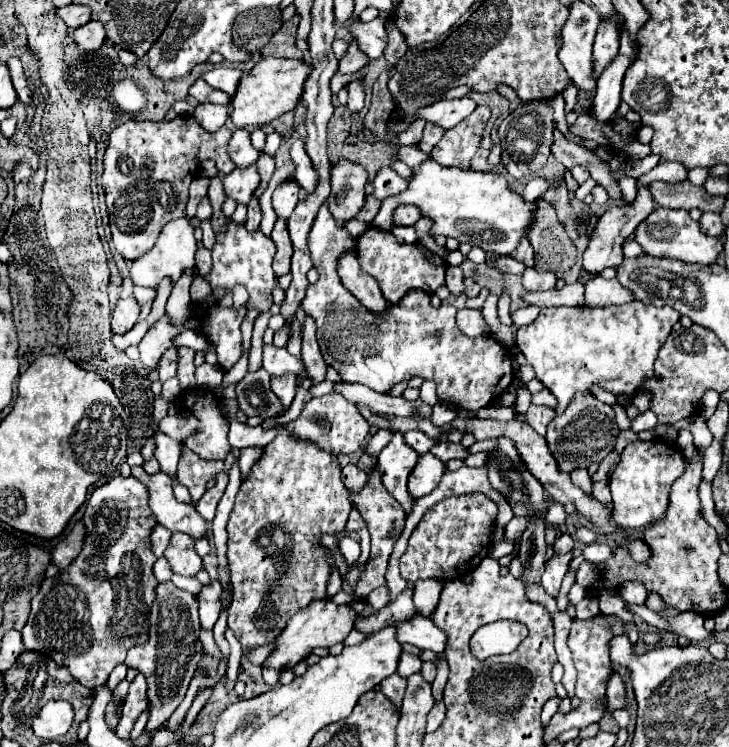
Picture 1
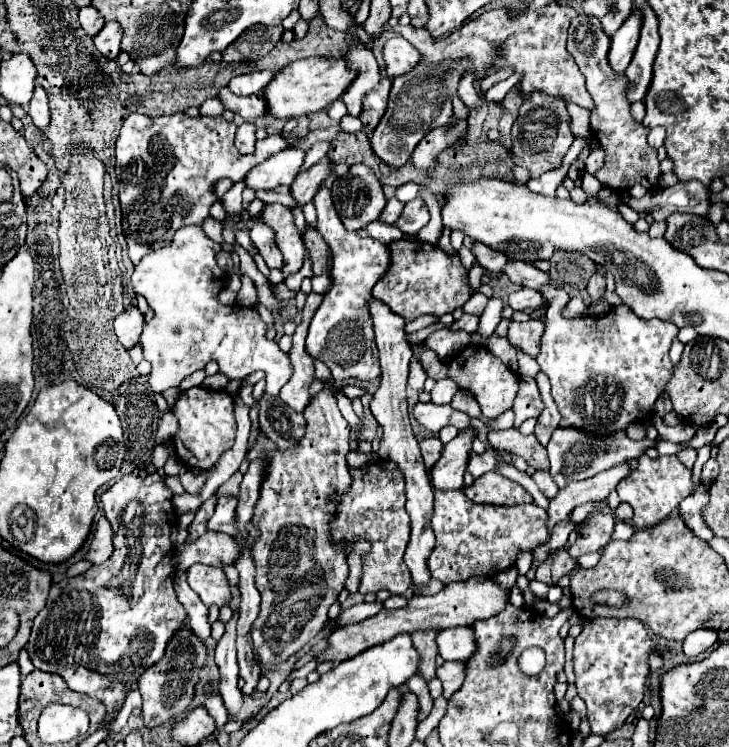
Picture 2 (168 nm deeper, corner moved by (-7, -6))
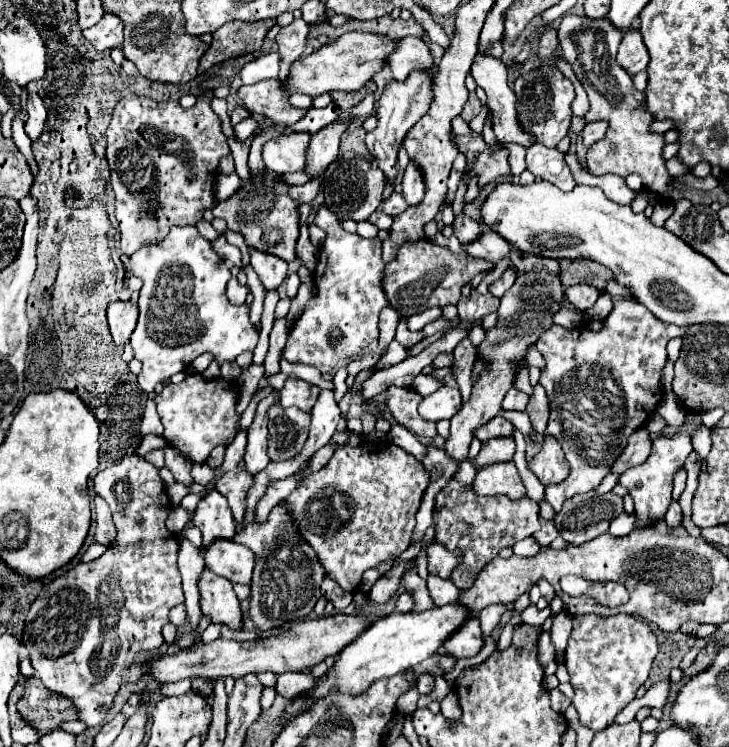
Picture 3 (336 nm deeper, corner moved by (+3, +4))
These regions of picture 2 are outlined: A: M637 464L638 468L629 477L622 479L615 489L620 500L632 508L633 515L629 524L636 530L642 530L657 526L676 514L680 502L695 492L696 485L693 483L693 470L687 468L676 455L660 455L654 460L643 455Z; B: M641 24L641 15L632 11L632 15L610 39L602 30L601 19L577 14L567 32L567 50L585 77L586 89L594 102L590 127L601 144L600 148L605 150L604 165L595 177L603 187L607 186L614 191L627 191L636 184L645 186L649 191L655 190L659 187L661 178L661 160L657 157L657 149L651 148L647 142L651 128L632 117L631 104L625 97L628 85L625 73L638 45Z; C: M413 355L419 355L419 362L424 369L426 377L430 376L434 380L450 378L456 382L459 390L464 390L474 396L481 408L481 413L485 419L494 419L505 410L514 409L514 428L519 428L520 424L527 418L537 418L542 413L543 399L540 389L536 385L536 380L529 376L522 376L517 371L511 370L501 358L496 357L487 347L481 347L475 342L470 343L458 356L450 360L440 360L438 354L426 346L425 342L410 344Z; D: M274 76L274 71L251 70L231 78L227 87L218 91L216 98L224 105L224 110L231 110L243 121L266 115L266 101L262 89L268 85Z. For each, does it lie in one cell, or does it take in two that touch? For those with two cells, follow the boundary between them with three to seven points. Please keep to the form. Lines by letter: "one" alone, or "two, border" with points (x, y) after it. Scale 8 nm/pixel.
A: one
B: two, border (611, 39), (607, 53), (608, 64), (615, 73), (624, 75)
C: two, border (519, 375), (518, 389), (512, 403), (513, 407)
D: two, border (227, 86), (237, 95), (245, 96), (260, 93)

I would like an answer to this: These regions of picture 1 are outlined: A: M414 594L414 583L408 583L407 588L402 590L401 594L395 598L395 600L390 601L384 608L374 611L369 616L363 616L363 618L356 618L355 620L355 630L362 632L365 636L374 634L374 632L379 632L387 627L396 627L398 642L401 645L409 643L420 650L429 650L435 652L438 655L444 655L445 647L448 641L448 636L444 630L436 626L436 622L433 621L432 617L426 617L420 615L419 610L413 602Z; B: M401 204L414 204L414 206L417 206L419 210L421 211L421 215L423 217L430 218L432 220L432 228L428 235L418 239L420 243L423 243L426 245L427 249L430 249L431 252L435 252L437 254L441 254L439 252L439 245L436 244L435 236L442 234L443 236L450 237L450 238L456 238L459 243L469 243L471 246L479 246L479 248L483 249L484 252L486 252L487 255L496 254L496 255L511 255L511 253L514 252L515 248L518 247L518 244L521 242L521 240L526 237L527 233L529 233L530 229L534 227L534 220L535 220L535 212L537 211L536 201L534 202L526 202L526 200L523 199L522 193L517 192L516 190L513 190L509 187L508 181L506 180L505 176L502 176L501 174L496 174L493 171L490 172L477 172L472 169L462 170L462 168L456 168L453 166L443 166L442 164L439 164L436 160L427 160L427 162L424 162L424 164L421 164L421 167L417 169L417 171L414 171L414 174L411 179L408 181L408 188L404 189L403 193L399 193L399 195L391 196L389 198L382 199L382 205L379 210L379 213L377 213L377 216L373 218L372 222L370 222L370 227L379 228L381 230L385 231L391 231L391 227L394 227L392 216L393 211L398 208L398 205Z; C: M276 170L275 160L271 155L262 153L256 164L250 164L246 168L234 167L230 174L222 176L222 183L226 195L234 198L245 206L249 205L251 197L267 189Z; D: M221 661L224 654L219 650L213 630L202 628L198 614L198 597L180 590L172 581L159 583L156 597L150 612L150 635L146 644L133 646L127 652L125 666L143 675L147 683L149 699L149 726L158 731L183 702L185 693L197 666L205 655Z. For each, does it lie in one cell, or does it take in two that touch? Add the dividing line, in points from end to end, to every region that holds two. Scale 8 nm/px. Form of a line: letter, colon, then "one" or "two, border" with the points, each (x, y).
A: two, border (420, 615), (415, 615), (411, 619), (400, 623), (397, 627)
B: one
C: two, border (256, 164), (259, 175), (256, 193)
D: two, border (202, 628), (199, 631), (199, 639), (205, 654)

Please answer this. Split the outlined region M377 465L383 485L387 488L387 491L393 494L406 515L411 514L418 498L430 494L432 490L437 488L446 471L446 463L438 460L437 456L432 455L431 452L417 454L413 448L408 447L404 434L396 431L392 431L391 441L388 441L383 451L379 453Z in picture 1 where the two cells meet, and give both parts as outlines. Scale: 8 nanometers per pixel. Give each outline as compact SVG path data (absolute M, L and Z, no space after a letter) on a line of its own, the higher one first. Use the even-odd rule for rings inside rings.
M392 431L391 441L379 453L377 465L383 485L399 502L406 515L410 515L416 502L408 492L408 478L420 454L408 447L404 434Z
M431 452L421 454L415 468L408 478L408 492L415 499L430 494L437 488L443 474L445 474L446 463L438 460Z

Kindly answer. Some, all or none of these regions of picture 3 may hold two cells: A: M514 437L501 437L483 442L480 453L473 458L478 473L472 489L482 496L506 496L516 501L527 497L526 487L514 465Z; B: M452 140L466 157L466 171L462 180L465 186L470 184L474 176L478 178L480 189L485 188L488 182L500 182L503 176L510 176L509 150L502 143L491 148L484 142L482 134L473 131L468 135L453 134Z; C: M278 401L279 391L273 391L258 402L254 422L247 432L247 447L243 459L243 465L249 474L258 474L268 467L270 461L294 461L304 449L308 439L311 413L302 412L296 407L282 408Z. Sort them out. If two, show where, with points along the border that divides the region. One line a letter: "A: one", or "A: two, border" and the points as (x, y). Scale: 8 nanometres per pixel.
A: two, border (512, 461), (499, 461), (478, 469)
B: one
C: two, border (277, 403), (274, 403), (267, 410), (266, 453), (270, 460)

